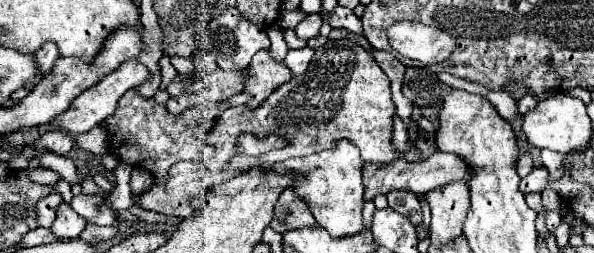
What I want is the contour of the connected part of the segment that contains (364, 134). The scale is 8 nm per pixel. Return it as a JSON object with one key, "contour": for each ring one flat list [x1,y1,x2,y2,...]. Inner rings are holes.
{"contour":[[329,40,325,46,317,48,307,72,293,76,287,84,279,86,257,110,245,110,241,114,241,108,229,108,225,110,217,122,215,128,209,130,207,134,207,142,213,144,215,148,215,156,205,160,205,162,177,162,171,166,169,170,169,178,163,184,155,184,149,192,139,196,139,206,145,210,153,210,165,216,175,216,175,218,189,218,193,208,191,208,191,200,193,196,199,196,201,192,209,192,209,188,213,188,213,184,221,184,225,180,229,180,229,176,235,176,237,172,245,172,245,168,253,168,253,166,271,166,275,162,283,162,287,158,295,158,295,156,309,156,315,152,321,152,325,148,331,148,335,142,333,140,349,140,353,146,359,148,361,158,365,162,383,162,389,164,393,160,393,144,391,144,391,130,393,130,393,112,395,112,395,104,391,100,391,90,389,90,389,78,387,74,379,68,379,64,373,60,371,54,367,54,361,46,349,42,349,40],[241,132,249,132,257,138,261,136,281,136,285,140,285,146,279,150,271,150,265,156,257,156,257,160,253,160,253,156,237,156,237,136]]}

